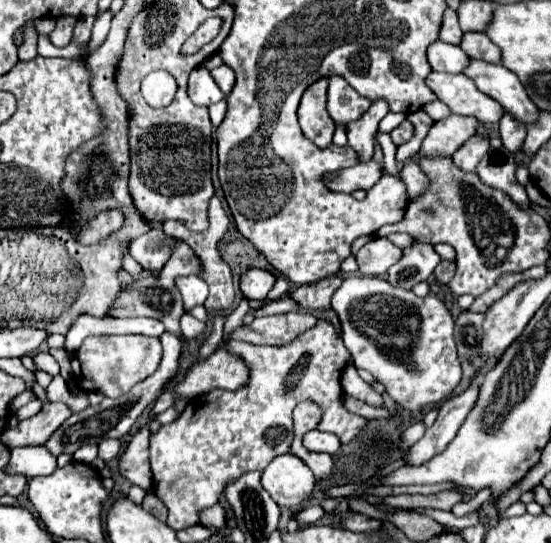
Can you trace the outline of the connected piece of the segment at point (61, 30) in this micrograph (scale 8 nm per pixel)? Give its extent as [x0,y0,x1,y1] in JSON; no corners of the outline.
[49,16,76,48]

